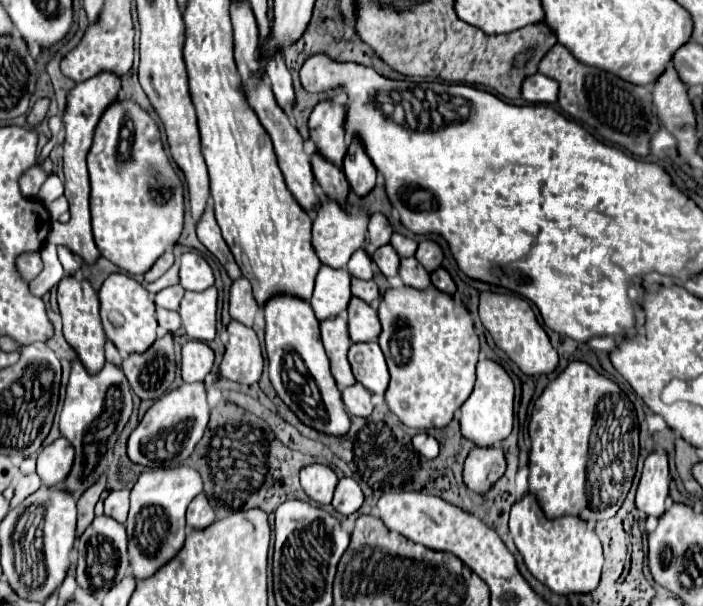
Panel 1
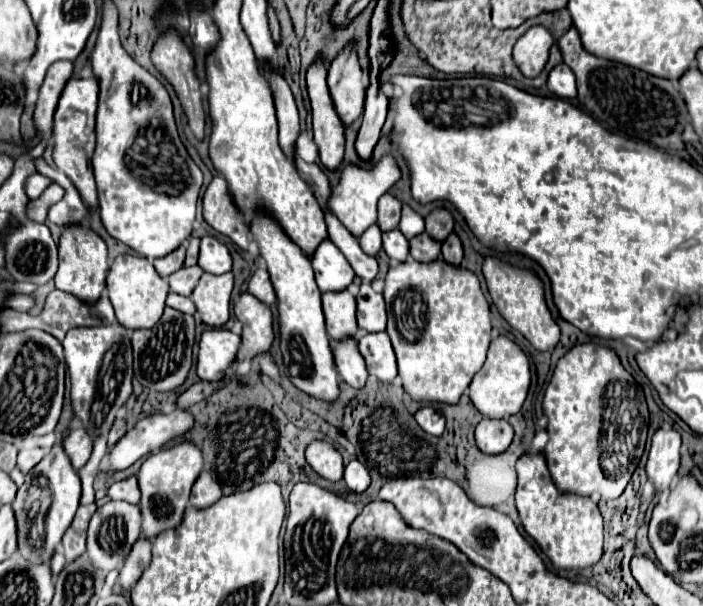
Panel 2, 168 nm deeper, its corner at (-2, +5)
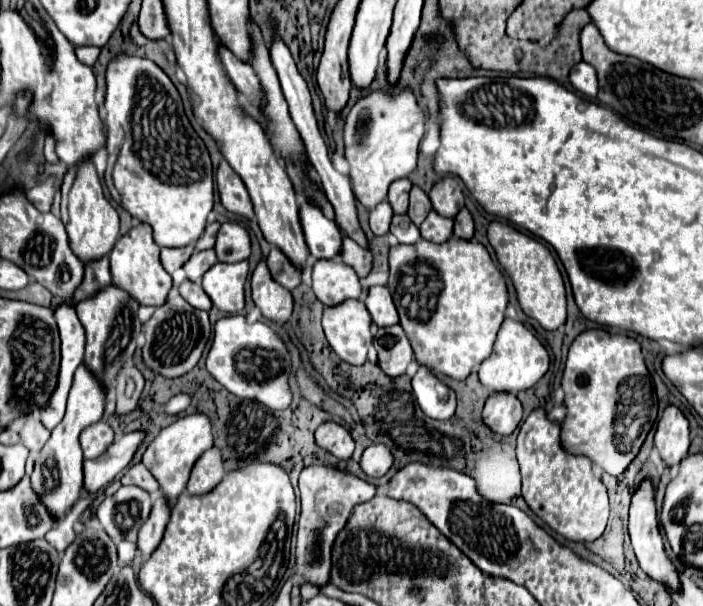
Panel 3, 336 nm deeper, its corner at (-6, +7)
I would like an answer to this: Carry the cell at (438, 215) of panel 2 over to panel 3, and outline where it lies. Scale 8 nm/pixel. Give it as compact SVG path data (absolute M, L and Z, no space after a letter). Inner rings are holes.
M444 178L440 180L432 192L430 192L432 208L446 218L454 218L460 208L464 208L464 192L456 178Z

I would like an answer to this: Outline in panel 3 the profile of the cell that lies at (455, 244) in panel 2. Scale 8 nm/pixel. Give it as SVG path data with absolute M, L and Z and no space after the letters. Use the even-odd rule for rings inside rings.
M462 208L458 212L458 216L454 218L454 236L462 238L462 240L472 240L472 236L474 236L474 222L466 208Z

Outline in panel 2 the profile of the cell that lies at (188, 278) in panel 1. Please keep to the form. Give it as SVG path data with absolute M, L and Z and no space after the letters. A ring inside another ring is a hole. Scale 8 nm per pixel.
M204 236L202 246L200 246L198 264L204 268L204 272L210 272L210 274L230 272L232 270L230 248L214 236Z

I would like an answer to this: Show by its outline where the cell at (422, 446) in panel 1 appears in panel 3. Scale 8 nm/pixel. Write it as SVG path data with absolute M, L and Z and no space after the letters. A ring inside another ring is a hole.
M418 368L416 376L412 378L412 390L418 406L432 420L448 420L454 416L454 392L446 384L442 384L428 368Z

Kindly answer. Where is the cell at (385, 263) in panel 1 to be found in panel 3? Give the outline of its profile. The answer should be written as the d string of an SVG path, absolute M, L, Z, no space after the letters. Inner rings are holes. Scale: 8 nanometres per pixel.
M402 214L402 216L394 216L394 218L392 218L390 234L394 234L396 240L398 240L400 244L416 244L418 238L420 238L418 228L408 220L406 214Z

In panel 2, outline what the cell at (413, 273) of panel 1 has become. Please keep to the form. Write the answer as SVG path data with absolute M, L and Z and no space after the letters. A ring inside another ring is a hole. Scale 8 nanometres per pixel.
M422 232L410 240L410 254L418 262L432 262L434 258L440 256L440 246L442 242L434 240L428 232Z

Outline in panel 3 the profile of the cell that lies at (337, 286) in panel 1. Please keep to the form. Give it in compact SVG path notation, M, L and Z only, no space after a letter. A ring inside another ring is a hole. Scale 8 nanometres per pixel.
M302 204L300 222L314 260L334 260L342 254L342 234L338 226L328 220L316 206Z

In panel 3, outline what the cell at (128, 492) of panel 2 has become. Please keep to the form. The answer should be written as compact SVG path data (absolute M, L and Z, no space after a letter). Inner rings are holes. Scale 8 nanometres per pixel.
M136 464L132 466L124 476L122 476L122 484L124 486L138 486L150 494L158 494L158 482L150 476L150 472L146 470L144 464Z

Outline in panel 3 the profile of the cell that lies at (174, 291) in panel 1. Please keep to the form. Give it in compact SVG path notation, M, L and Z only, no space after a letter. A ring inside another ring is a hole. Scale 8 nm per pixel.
M202 250L202 252L194 252L190 256L190 260L184 264L184 272L186 272L186 278L192 280L192 282L200 282L202 276L216 264L216 254L214 250Z

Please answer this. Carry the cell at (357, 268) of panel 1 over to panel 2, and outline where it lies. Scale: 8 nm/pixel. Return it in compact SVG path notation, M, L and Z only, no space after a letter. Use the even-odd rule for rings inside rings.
M372 224L362 236L360 236L360 242L362 242L362 248L368 250L368 254L376 254L382 246L382 232L378 228L378 224Z

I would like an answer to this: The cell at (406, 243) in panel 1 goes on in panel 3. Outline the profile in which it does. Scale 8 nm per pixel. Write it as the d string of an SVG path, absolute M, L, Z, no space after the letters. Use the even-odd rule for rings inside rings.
M414 186L414 188L410 190L410 208L408 208L410 220L412 220L416 226L420 226L422 220L426 220L426 216L430 214L430 210L432 210L432 204L430 204L428 196L426 196L418 186Z

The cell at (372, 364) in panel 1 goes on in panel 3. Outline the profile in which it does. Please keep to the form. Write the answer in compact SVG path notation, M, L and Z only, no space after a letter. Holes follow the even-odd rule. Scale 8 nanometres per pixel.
M400 326L380 328L374 336L374 348L378 352L378 366L388 376L400 376L414 360L410 342Z

